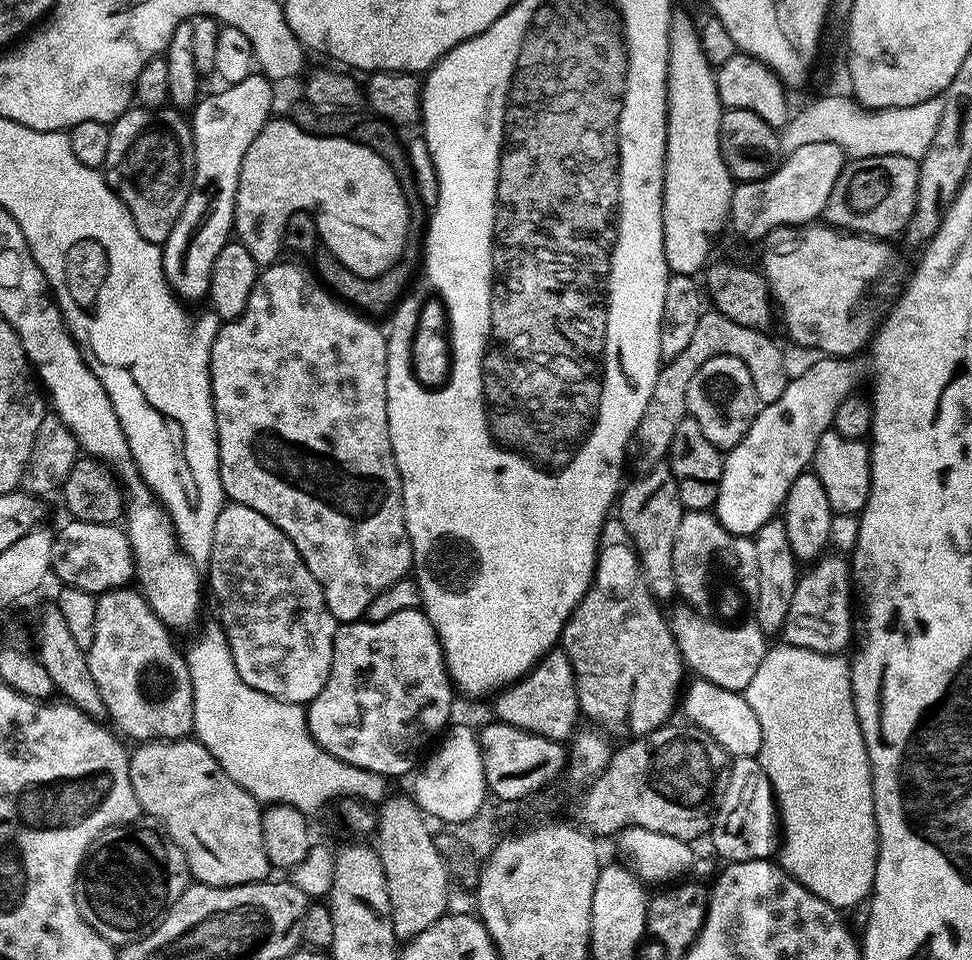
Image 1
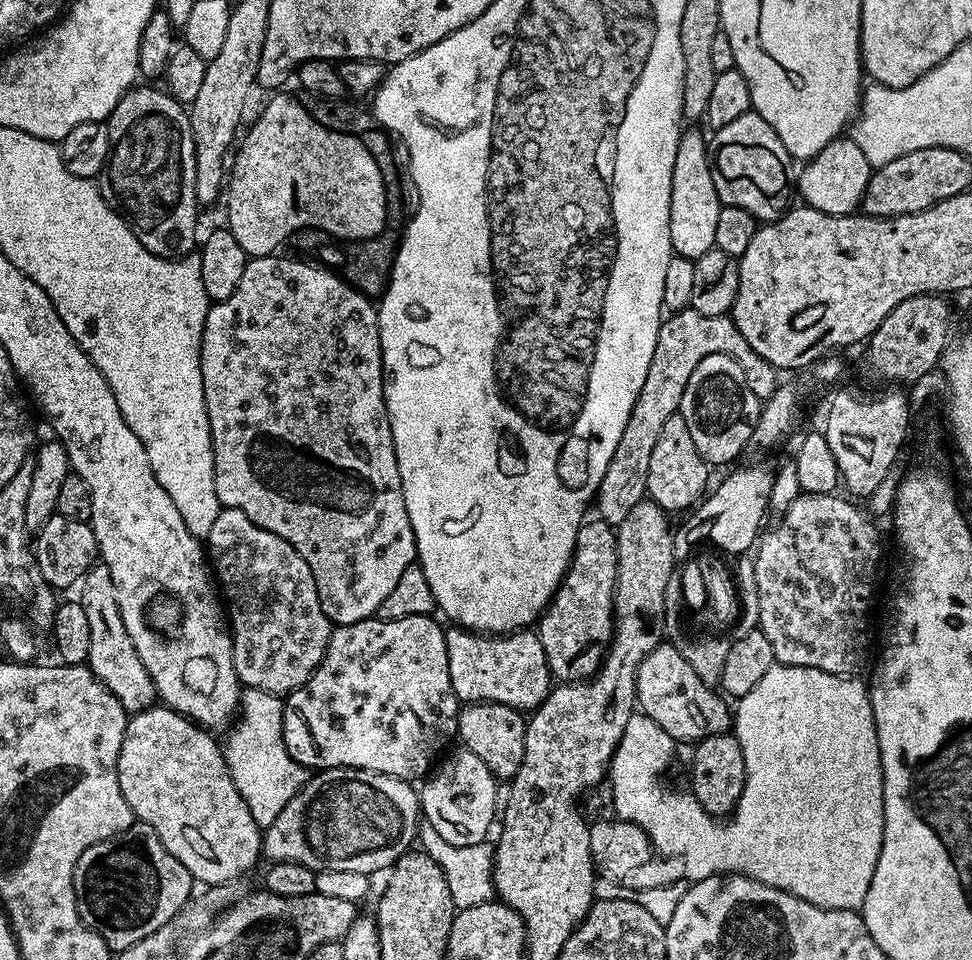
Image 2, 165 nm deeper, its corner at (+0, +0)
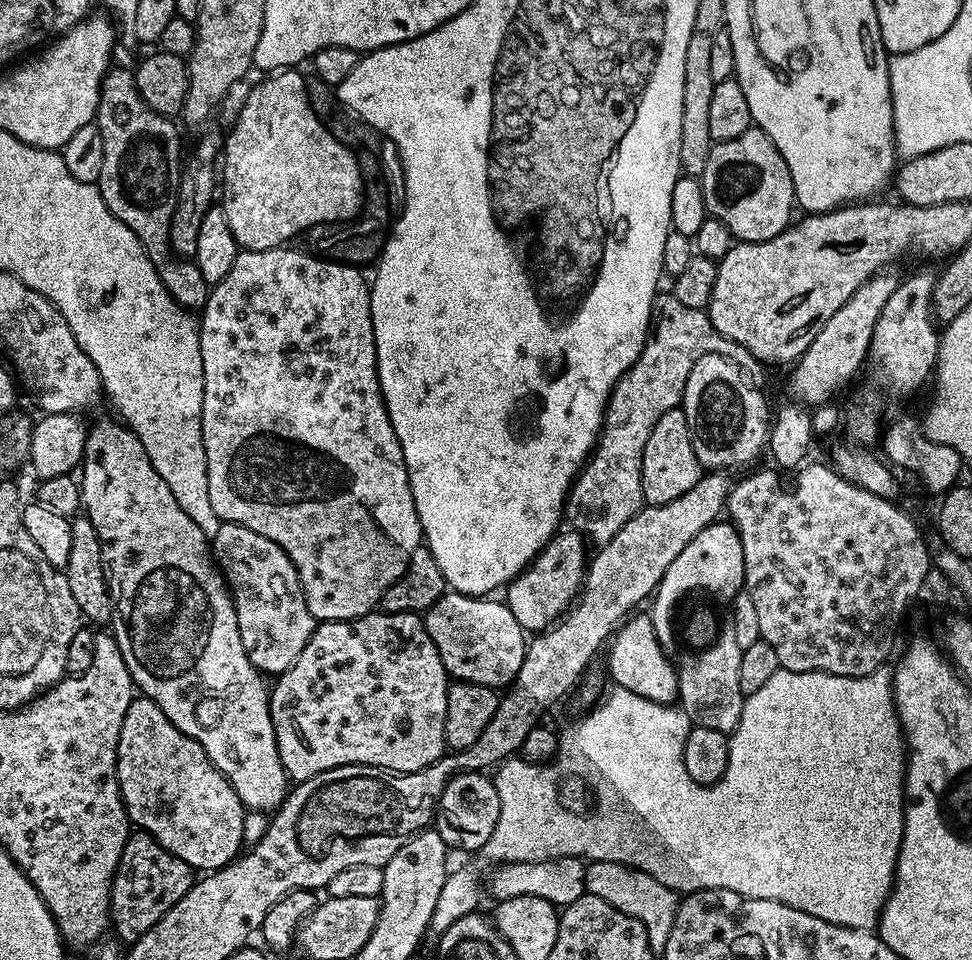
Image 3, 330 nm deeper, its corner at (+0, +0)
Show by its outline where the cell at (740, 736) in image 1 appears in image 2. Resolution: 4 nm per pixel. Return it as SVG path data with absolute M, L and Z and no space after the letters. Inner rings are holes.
M661 642L646 654L646 658L642 658L636 675L636 702L643 715L654 718L654 722L658 722L658 726L662 726L662 730L666 730L666 734L670 734L670 738L677 742L695 742L719 732L728 732L734 720L730 704L728 708L729 701L713 685L702 682L702 678L694 674L694 666L690 666L690 662L678 654L676 647L667 642Z

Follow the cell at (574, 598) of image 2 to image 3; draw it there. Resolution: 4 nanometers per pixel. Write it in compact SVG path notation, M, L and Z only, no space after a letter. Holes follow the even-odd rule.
M575 530L564 531L557 531L532 559L532 563L507 585L508 609L510 614L514 614L514 618L518 618L518 626L522 626L525 633L543 632L545 628L555 624L572 607L584 586L584 574L590 559L589 545L582 533Z

